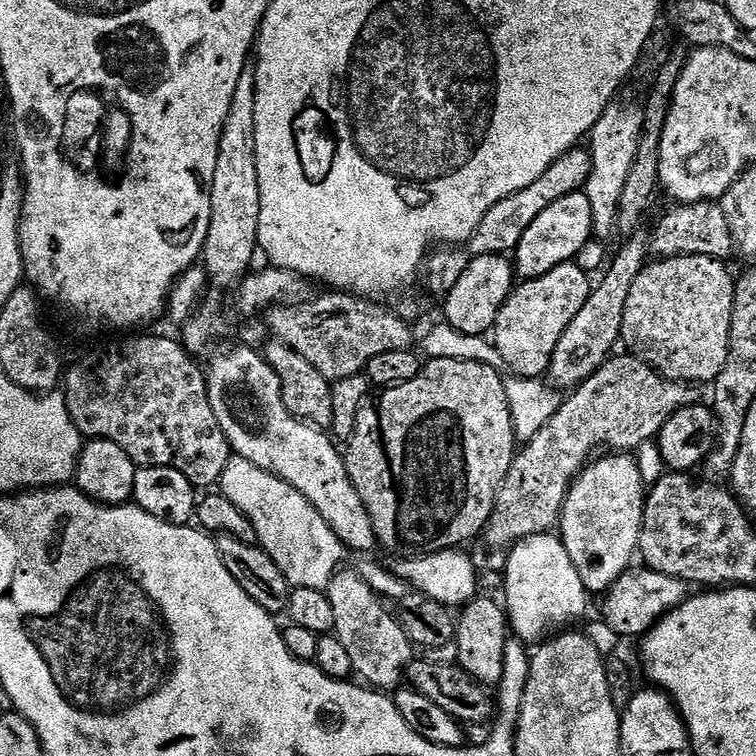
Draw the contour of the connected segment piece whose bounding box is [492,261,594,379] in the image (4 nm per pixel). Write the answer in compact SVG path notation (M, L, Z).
M562 263L536 279L521 281L503 304L492 331L492 342L511 375L539 379L547 373L558 340L582 310L594 287L579 264Z

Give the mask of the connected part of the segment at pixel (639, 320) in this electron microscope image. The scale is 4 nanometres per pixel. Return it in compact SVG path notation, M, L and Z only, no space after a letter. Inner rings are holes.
M670 256L646 263L626 299L620 332L623 346L628 347L625 349L668 380L682 380L693 386L715 382L718 374L722 374L722 366L726 366L736 289L734 276L728 273L728 266L725 261L709 256Z

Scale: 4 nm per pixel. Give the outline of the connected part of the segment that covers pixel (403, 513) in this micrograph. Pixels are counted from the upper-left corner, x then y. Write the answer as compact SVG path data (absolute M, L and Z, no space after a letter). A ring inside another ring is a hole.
M429 359L416 377L403 381L401 384L385 387L379 393L381 396L373 395L360 407L358 418L354 422L354 434L346 441L346 451L343 453L344 465L354 490L358 490L358 498L362 498L366 506L366 514L370 514L376 543L381 549L384 547L388 552L397 552L395 555L400 558L427 556L430 552L459 549L467 540L472 540L475 536L479 537L483 533L496 501L496 491L506 478L518 451L518 441L511 420L510 402L507 401L505 377L500 375L497 369L476 361Z

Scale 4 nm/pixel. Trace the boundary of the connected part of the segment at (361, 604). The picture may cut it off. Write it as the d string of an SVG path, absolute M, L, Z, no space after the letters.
M337 571L326 589L330 598L330 606L334 606L334 636L340 639L340 644L344 647L344 652L348 655L353 670L361 676L359 679L365 685L376 690L395 690L401 687L408 671L408 665L414 659L414 645L402 630L399 619L393 613L391 616L384 609L385 601L378 595L377 589L373 585L371 588L358 573L344 571Z

